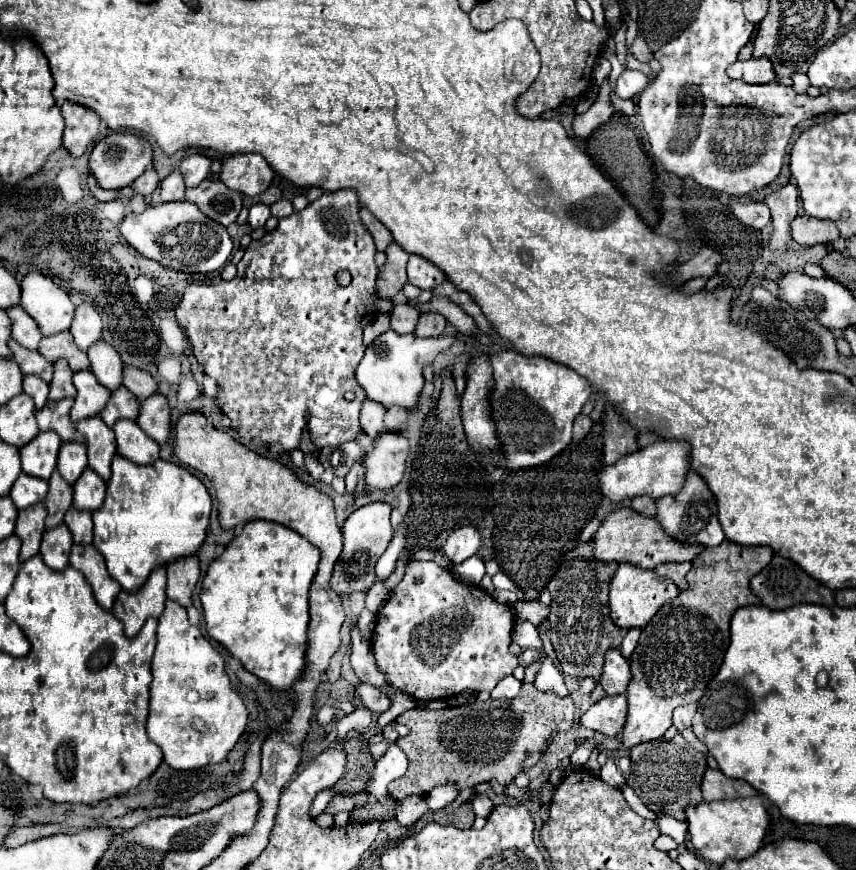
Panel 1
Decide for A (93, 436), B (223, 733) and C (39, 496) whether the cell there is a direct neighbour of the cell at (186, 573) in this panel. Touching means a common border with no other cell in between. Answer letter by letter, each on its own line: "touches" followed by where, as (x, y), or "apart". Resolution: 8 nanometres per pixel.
A: apart
B: touches (177, 602)
C: apart

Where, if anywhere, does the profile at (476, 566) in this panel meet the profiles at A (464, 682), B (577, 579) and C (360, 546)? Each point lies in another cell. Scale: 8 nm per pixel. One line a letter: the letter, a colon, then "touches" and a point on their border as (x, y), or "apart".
A: touches (459, 579)
B: apart
C: apart

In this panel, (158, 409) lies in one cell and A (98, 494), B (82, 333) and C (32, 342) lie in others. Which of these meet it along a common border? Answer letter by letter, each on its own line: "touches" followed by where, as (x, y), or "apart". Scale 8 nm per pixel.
A: apart
B: apart
C: apart

